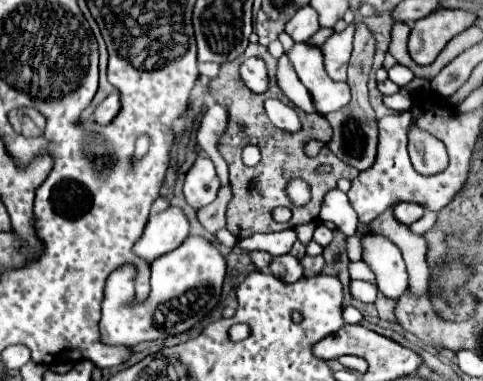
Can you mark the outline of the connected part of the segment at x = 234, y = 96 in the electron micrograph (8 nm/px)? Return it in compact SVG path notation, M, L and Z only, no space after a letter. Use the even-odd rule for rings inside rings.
M248 44L246 52L242 56L238 56L236 60L228 62L228 64L222 64L220 66L220 74L216 78L212 78L210 84L208 84L208 90L210 90L210 96L214 98L214 102L220 104L220 106L226 106L226 112L228 112L228 126L226 126L224 134L220 136L220 140L218 140L218 150L220 150L220 154L224 156L224 160L228 164L230 186L232 186L232 200L228 202L228 210L226 210L226 220L228 220L226 228L236 238L248 238L248 236L252 236L256 232L280 232L284 228L294 228L296 224L314 222L318 218L318 214L320 214L320 204L324 200L324 194L328 190L332 190L340 178L352 180L356 176L356 172L358 172L352 166L340 162L328 148L322 148L318 152L318 156L314 156L314 158L306 156L304 146L310 140L328 142L328 138L332 136L332 128L330 128L330 124L328 124L328 120L324 116L298 112L300 120L302 120L302 128L298 132L280 130L280 128L276 128L268 120L262 104L264 104L266 98L276 98L278 86L274 82L274 70L276 70L276 58L270 56L266 46L262 46L262 44ZM250 56L266 58L270 84L268 84L268 90L262 92L262 94L250 92L250 88L244 86L244 82L240 78L240 72L238 72L242 62L248 60ZM250 144L256 146L262 152L262 160L254 168L246 168L244 162L242 162L242 150L246 146L250 146ZM320 164L330 164L332 170L326 176L318 176L316 174L316 166L320 166ZM290 178L304 178L310 184L312 200L310 200L308 206L294 208L288 202L284 188L286 188L286 182ZM252 184L254 184L254 188L252 188ZM276 206L290 206L292 208L292 218L290 218L288 224L276 224L272 220L272 210Z

